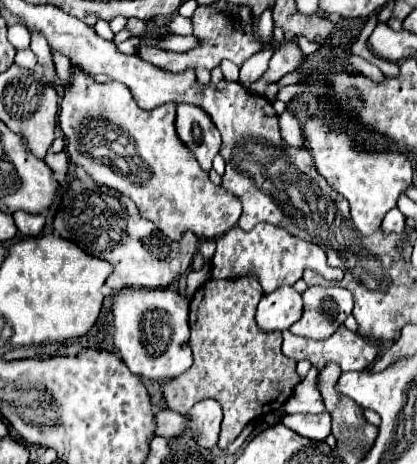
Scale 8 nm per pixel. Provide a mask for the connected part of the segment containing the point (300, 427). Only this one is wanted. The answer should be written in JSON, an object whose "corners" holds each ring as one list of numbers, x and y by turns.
{"corners":[[328,412,321,414,286,414,282,422,294,430,296,434,302,434,304,438,310,438,314,442,325,441,331,433,331,416]]}

